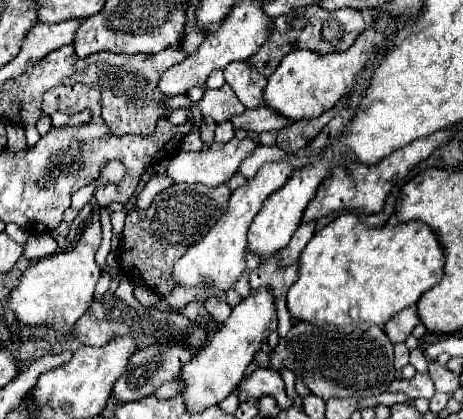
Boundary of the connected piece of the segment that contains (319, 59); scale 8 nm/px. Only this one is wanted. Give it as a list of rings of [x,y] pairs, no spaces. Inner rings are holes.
[[[382,16],[372,28],[364,30],[346,52],[334,52],[326,56],[318,56],[310,50],[290,52],[268,76],[268,84],[264,88],[264,106],[274,108],[276,114],[290,122],[318,118],[354,88],[354,76],[364,68],[366,60],[372,58],[376,44],[382,44],[384,36],[392,32],[392,24],[394,20],[390,16]]]

